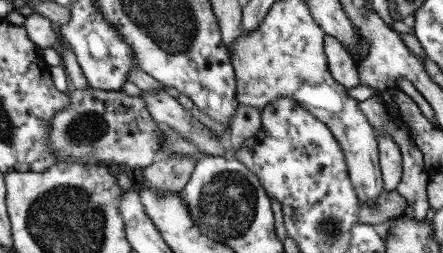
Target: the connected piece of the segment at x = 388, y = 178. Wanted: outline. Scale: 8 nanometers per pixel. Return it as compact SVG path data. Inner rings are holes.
M377 131L378 167L382 179L382 189L392 192L396 189L402 175L400 149L389 136Z

